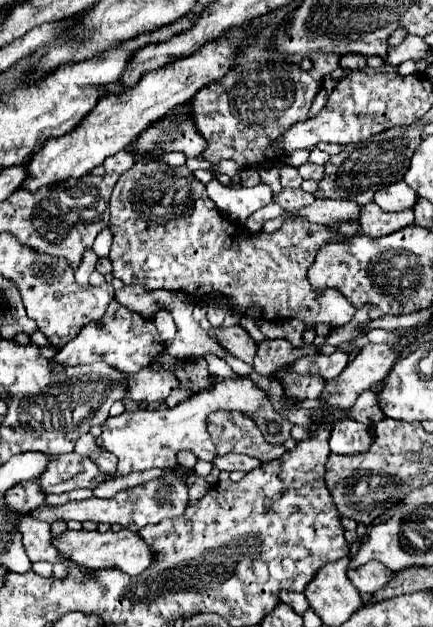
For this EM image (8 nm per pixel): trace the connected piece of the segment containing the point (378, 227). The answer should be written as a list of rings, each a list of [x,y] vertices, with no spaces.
[[[369,202],[361,210],[361,232],[371,238],[387,236],[391,232],[401,230],[403,226],[413,224],[413,210],[403,212],[383,212],[375,202]]]

